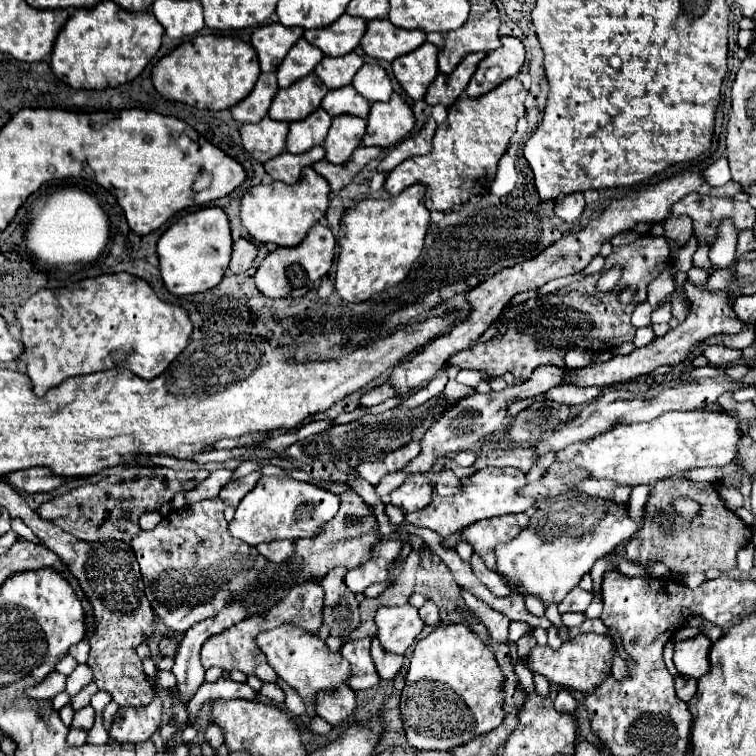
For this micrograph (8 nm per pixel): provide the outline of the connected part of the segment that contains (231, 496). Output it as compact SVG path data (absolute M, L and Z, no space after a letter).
M250 473L250 475L244 477L244 479L232 481L232 483L228 483L228 485L222 487L222 491L220 491L218 497L220 497L226 505L236 507L236 505L240 503L240 499L242 499L242 497L256 485L258 479L260 479L260 473Z

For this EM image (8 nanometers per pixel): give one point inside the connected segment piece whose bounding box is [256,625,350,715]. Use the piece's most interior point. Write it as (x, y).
(304, 661)

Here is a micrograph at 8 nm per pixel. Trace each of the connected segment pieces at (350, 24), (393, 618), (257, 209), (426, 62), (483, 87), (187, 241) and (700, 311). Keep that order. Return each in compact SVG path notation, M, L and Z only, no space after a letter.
M344 13L328 27L304 31L304 39L322 49L324 55L340 57L354 51L354 47L364 37L364 31L366 31L366 21L362 17L352 17Z
M408 603L404 607L382 607L376 613L376 625L382 647L398 655L404 655L424 629L418 609Z
M312 167L302 169L302 177L294 185L274 181L270 185L256 185L242 197L240 219L248 233L260 243L276 243L280 247L294 247L302 243L314 223L318 223L330 205L330 185Z
M426 41L416 51L406 53L392 61L392 71L398 83L412 99L422 99L426 95L428 85L438 75L436 57L438 57L436 45Z
M502 37L502 45L496 51L490 51L484 61L480 61L466 95L480 97L502 81L514 77L524 65L524 45L516 37Z
M206 207L180 217L158 241L160 273L164 285L174 295L194 295L216 287L230 263L232 237L228 217L220 207Z
M688 280L683 284L683 289L688 299L692 301L692 309L690 309L686 321L680 323L680 327L668 331L664 337L656 337L652 343L636 349L630 355L614 355L606 363L588 365L584 369L568 369L568 377L564 379L564 385L574 385L574 387L590 387L590 385L608 387L608 385L614 385L614 383L634 381L634 379L638 379L642 375L650 375L652 371L656 371L662 365L684 363L690 357L692 349L710 336L718 334L738 335L742 331L740 319L738 319L728 301L726 301L726 291L702 293Z

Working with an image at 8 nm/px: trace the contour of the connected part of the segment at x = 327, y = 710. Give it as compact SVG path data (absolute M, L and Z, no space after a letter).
M344 685L344 689L336 689L336 693L320 693L320 697L316 697L316 715L330 725L344 721L354 709L356 699L348 685Z

